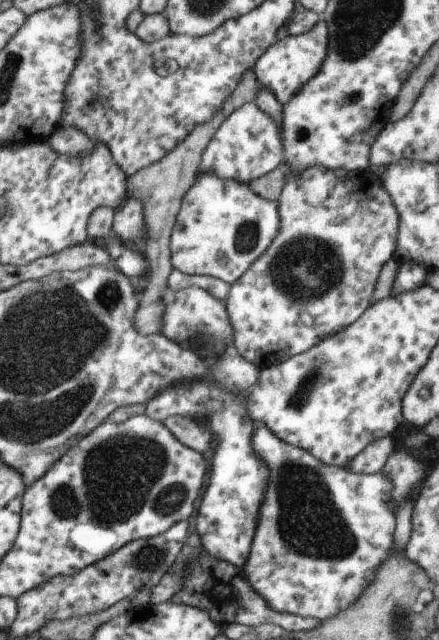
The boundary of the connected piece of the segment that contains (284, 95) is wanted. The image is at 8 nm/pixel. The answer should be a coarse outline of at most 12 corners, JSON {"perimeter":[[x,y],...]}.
{"perimeter":[[329,33],[274,42],[253,69],[286,105],[321,68]]}

